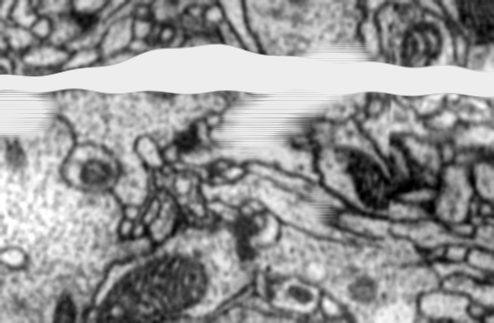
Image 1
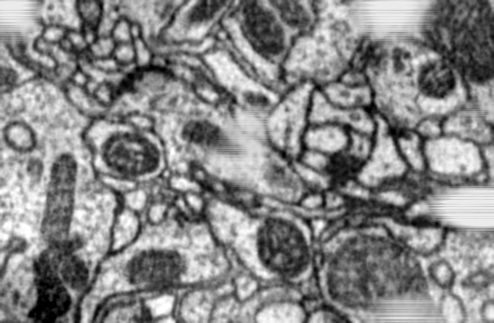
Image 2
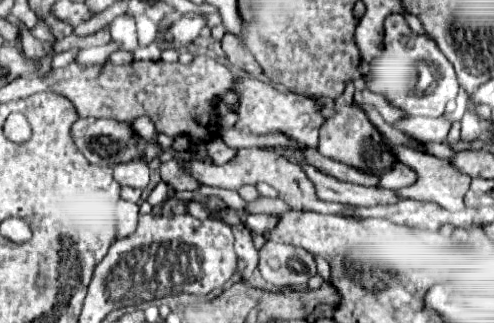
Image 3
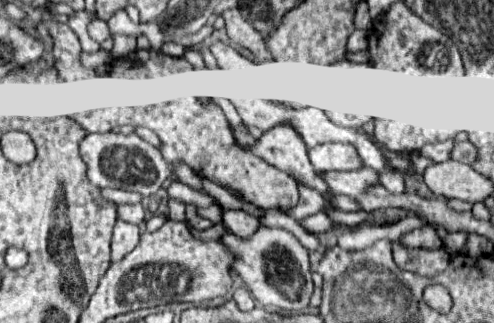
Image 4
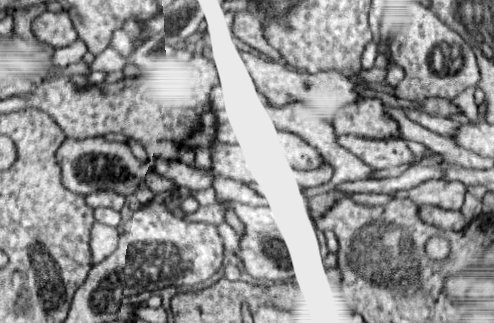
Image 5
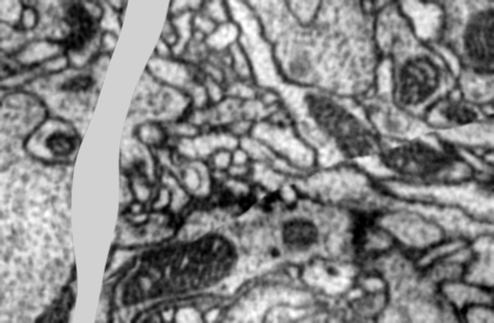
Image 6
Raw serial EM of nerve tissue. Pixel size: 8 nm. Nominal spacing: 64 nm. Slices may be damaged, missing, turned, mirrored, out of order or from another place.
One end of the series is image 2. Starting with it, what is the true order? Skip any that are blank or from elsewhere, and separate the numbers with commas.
2, 4, 5, 3, 1, 6

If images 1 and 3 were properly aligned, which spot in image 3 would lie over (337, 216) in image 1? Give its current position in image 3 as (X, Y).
(337, 186)

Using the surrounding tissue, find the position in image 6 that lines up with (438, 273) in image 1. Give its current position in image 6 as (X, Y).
(471, 263)

